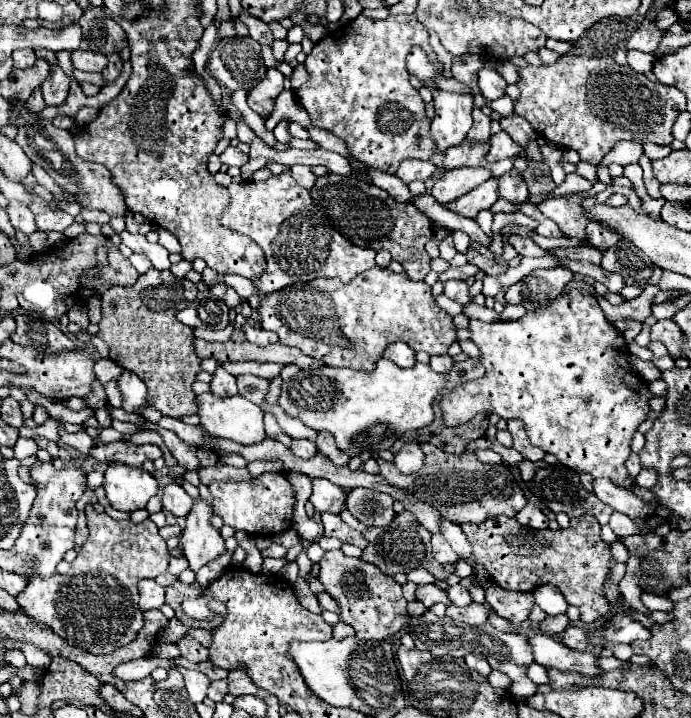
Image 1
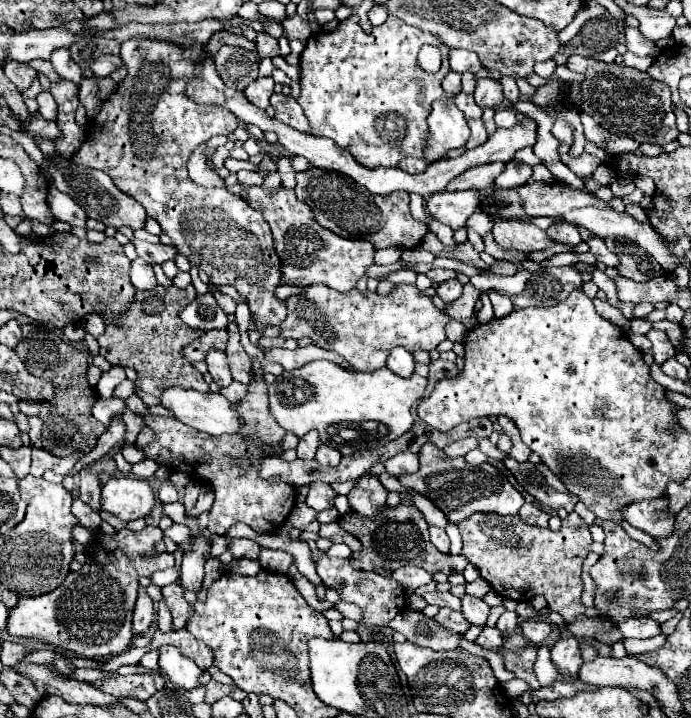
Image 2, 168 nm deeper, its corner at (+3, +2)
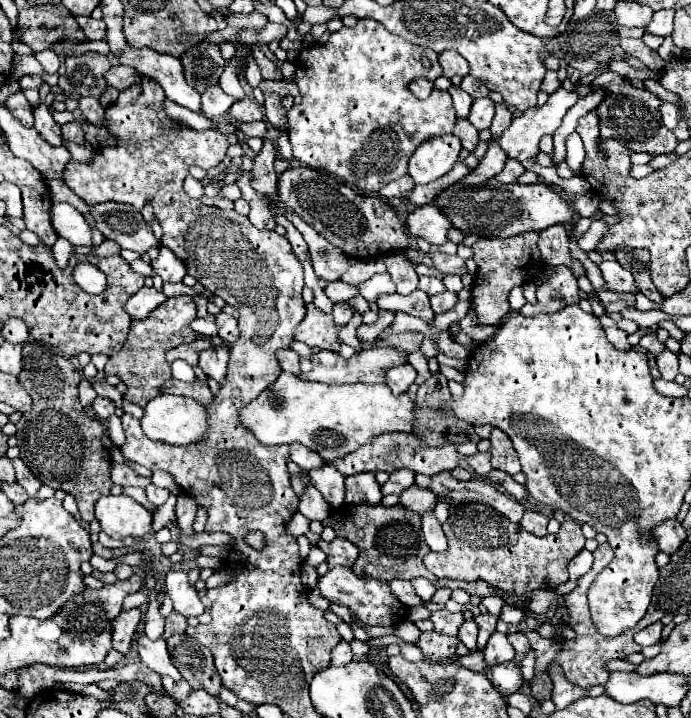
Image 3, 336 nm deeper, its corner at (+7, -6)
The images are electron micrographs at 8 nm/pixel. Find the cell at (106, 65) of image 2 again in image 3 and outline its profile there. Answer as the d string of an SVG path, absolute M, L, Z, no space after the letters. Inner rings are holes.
M113 66L105 74L107 84L113 86L113 88L117 88L117 90L127 90L129 86L133 86L133 82L137 82L137 78L141 78L139 72L135 72L129 66Z

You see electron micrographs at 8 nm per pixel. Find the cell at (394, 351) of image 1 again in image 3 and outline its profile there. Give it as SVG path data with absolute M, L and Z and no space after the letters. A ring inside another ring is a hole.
M411 364L393 366L387 370L387 384L393 394L405 394L409 386L415 382L415 378L417 378L417 372Z

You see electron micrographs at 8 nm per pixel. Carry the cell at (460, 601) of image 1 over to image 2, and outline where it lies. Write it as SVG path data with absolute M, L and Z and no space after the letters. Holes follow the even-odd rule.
M463 594L463 596L461 596L461 612L463 612L463 616L465 616L471 624L485 626L487 616L489 616L489 606L487 606L481 598Z

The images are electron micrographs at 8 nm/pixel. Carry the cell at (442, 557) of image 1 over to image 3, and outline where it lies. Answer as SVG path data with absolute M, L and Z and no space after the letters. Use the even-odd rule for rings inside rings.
M429 510L429 514L423 514L423 516L421 516L421 524L423 524L425 542L429 544L429 548L431 548L433 552L445 552L445 550L447 550L447 540L445 540L445 534L443 534L441 524L439 524L439 520L435 518L433 510Z

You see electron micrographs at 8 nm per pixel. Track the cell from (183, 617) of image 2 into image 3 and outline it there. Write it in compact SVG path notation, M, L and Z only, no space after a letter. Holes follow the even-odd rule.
M171 612L171 616L165 620L165 632L163 632L163 638L171 638L173 634L185 634L187 630L187 618L181 616L181 614L175 614Z

